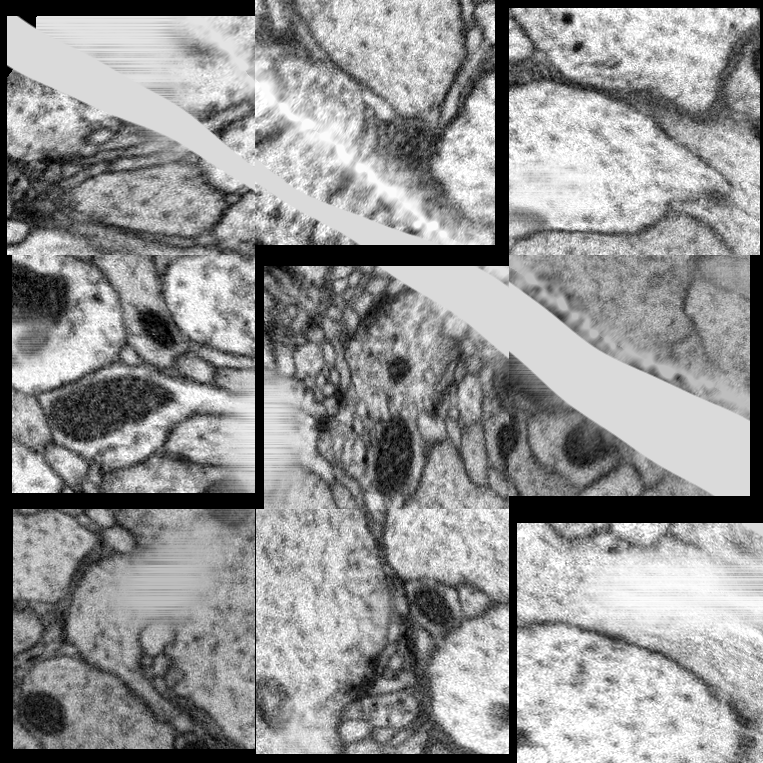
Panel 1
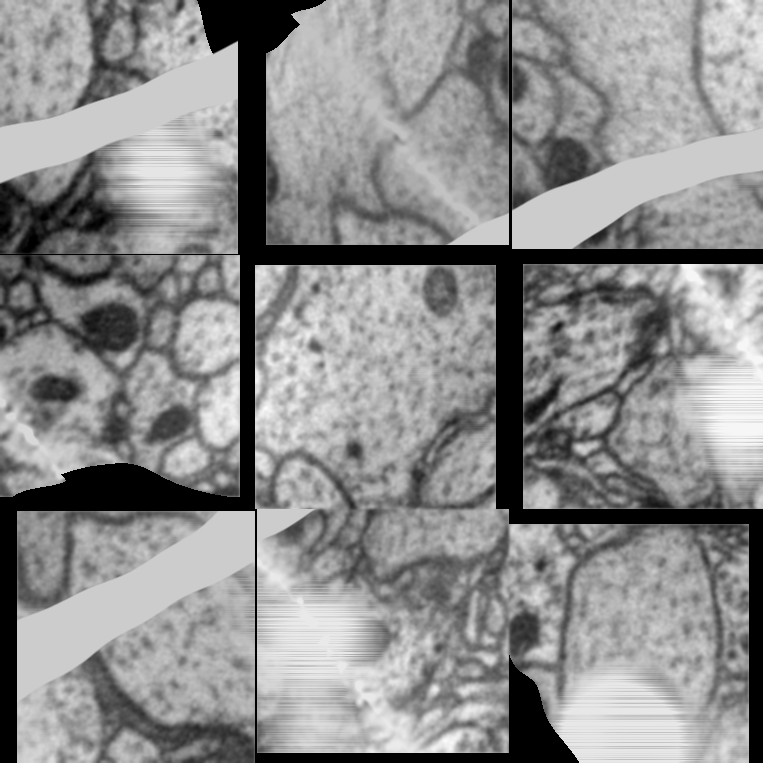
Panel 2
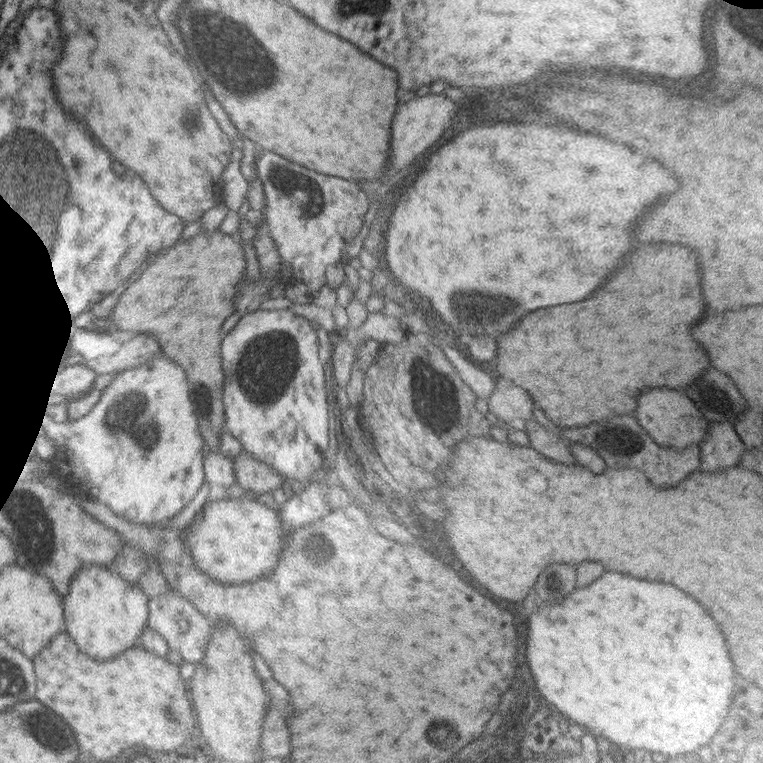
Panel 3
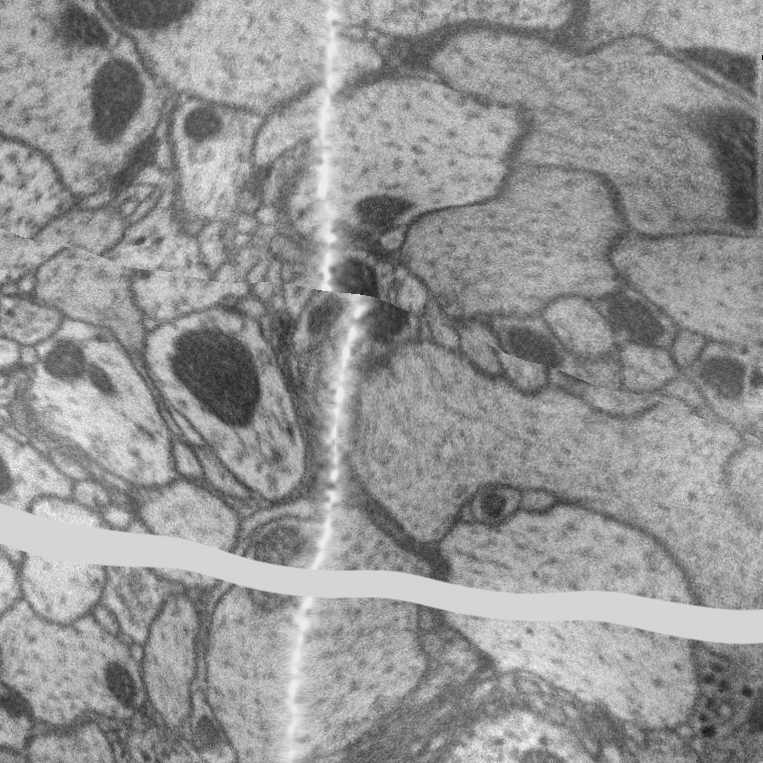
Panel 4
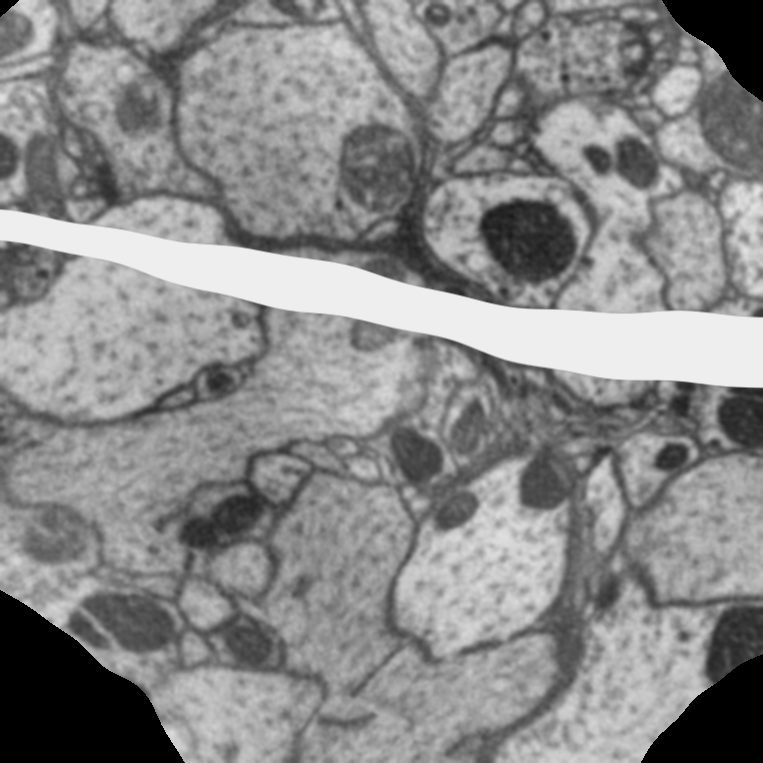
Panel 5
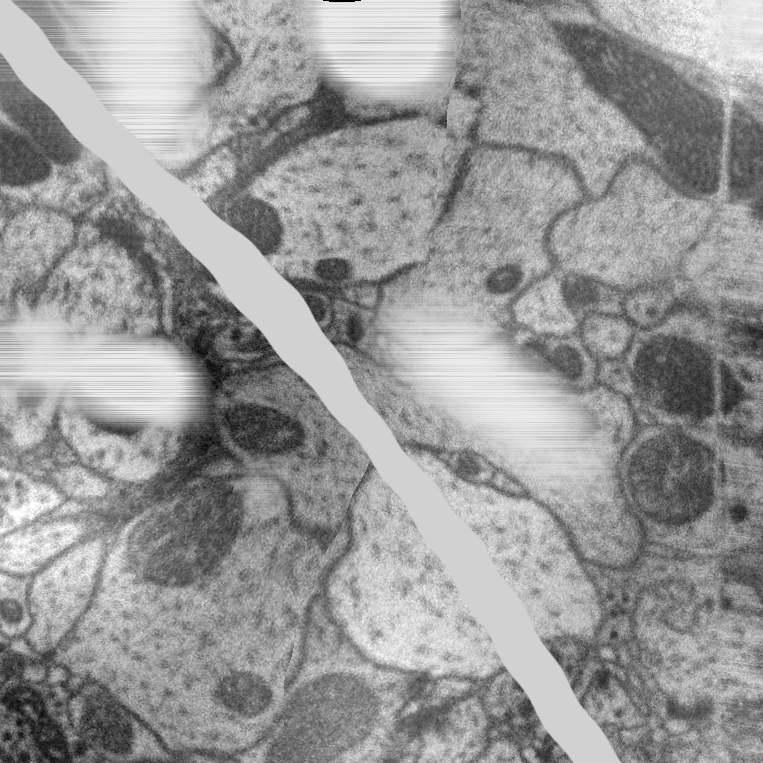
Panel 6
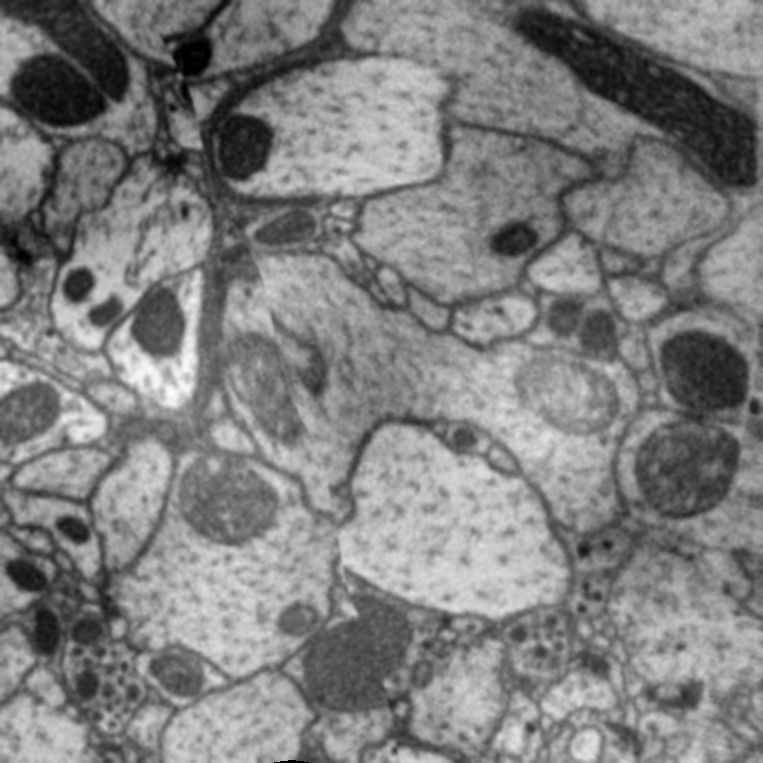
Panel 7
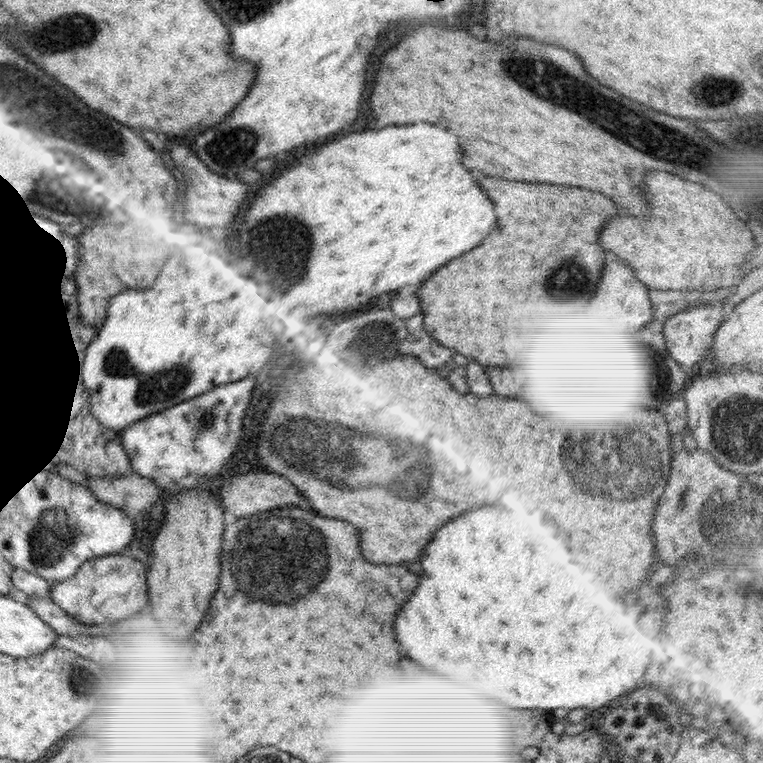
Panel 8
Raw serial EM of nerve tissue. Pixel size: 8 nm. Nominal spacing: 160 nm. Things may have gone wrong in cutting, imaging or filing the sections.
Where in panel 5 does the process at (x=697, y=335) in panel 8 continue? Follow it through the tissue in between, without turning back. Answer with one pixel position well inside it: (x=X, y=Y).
(x=203, y=606)

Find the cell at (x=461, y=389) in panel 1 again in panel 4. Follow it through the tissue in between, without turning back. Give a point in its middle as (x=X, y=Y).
(x=411, y=295)

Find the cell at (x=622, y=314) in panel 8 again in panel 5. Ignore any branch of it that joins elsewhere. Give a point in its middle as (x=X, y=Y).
(x=249, y=568)

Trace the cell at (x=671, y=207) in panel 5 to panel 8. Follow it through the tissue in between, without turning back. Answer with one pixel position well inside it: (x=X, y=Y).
(x=112, y=258)

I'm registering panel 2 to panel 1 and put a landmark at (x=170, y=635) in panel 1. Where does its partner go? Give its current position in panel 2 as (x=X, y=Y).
(x=475, y=387)

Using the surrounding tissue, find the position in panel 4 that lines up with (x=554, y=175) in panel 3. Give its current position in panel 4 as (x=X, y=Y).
(x=481, y=123)

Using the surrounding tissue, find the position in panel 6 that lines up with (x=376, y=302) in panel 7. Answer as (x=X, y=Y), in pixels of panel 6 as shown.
(x=383, y=375)

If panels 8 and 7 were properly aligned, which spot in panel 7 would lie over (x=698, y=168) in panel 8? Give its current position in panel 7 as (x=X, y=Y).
(x=664, y=115)

